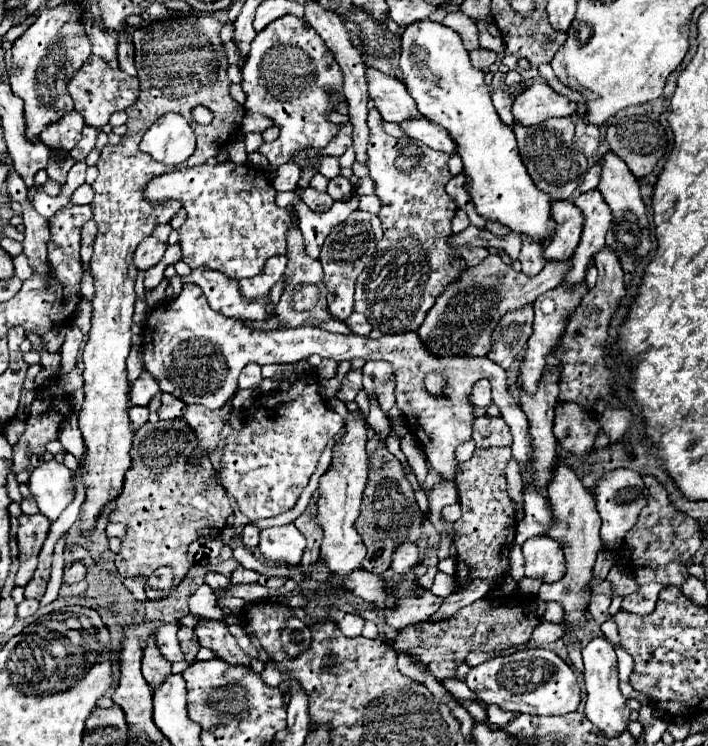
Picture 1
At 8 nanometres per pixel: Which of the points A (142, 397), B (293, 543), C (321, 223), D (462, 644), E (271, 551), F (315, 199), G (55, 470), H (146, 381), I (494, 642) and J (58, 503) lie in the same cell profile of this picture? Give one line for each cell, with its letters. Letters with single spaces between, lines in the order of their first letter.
A H
B E
C
D I
F
G J

